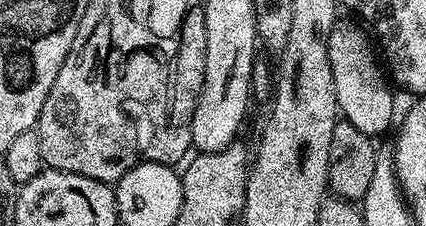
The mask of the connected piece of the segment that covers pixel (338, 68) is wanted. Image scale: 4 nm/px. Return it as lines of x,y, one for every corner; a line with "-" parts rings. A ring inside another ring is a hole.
344,22
337,24
328,40
328,52
340,113
364,134
378,136
388,128
393,118
395,102
378,53
374,45
372,48
367,38
368,33
363,28
362,30

